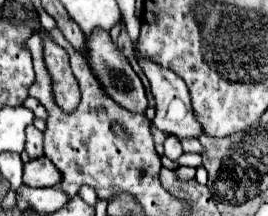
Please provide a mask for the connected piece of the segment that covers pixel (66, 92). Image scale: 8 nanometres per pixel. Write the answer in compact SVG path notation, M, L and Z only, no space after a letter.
M44 36L42 44L44 44L44 64L52 78L54 100L58 106L62 106L64 112L74 112L76 104L80 102L80 88L70 70L68 54L48 36Z

